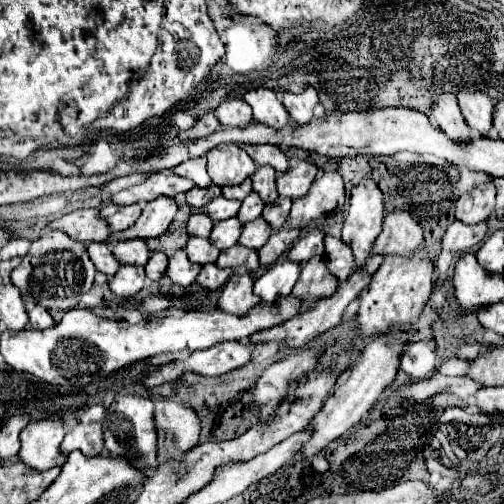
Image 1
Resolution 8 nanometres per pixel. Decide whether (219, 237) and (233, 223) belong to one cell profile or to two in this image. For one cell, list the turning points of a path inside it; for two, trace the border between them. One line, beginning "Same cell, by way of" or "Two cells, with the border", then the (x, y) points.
Same cell, by way of (228, 232)

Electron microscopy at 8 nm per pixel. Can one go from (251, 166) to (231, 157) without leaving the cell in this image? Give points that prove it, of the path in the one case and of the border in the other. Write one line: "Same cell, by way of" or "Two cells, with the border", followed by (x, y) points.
Same cell, by way of (246, 168)

